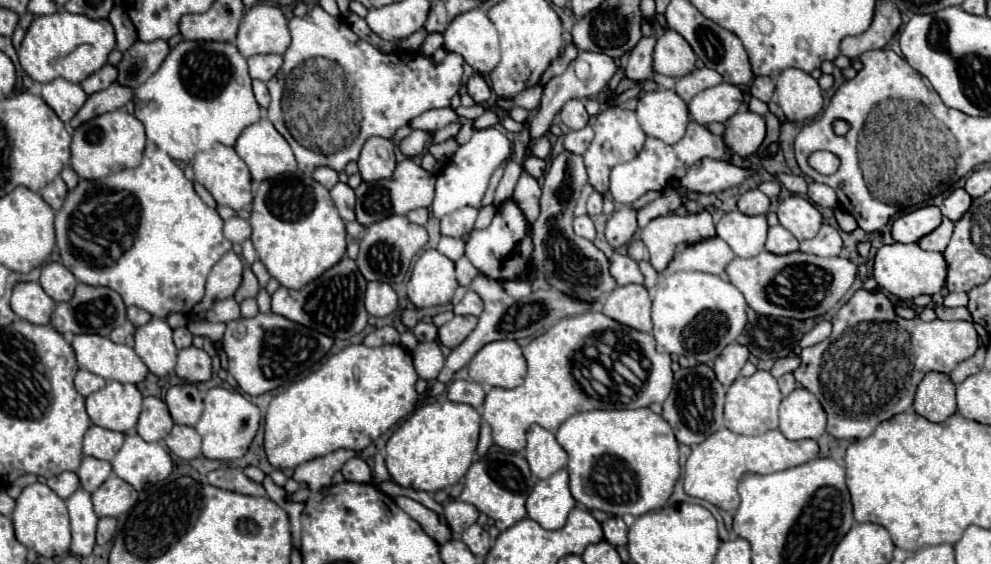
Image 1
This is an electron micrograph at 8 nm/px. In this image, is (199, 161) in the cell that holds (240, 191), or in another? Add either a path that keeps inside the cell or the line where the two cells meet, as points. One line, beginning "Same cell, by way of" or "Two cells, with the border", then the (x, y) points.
Same cell, by way of (227, 185)

